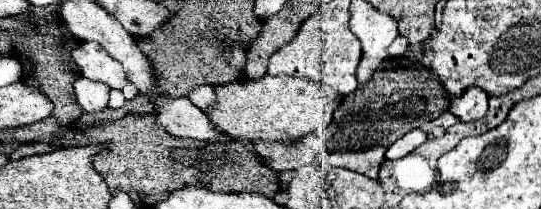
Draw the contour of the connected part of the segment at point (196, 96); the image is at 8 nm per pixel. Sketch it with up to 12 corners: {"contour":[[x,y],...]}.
{"contour":[[195,87],[187,95],[205,111],[213,103],[213,87]]}

